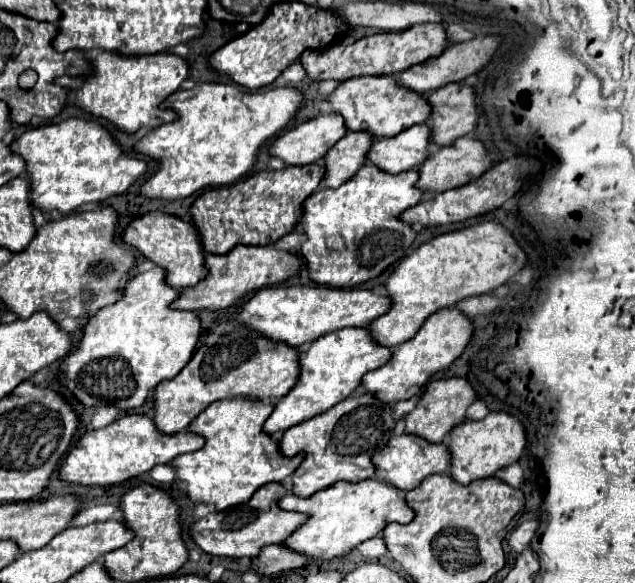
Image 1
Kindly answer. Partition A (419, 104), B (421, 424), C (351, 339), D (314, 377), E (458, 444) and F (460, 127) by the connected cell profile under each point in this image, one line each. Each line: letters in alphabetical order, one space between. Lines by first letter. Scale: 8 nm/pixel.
A
B
C D
E
F

